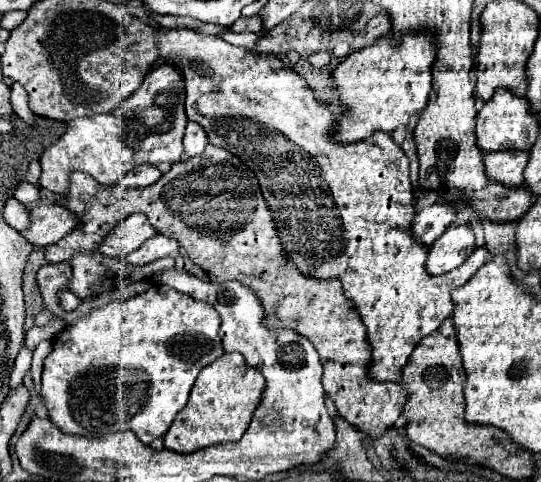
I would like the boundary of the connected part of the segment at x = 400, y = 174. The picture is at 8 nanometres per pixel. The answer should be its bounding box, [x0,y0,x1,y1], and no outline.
[156,26,488,382]

